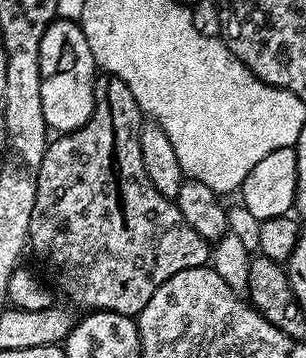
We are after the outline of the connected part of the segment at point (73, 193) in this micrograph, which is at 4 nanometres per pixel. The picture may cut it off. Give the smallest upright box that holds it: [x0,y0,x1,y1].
[28,72,211,318]

